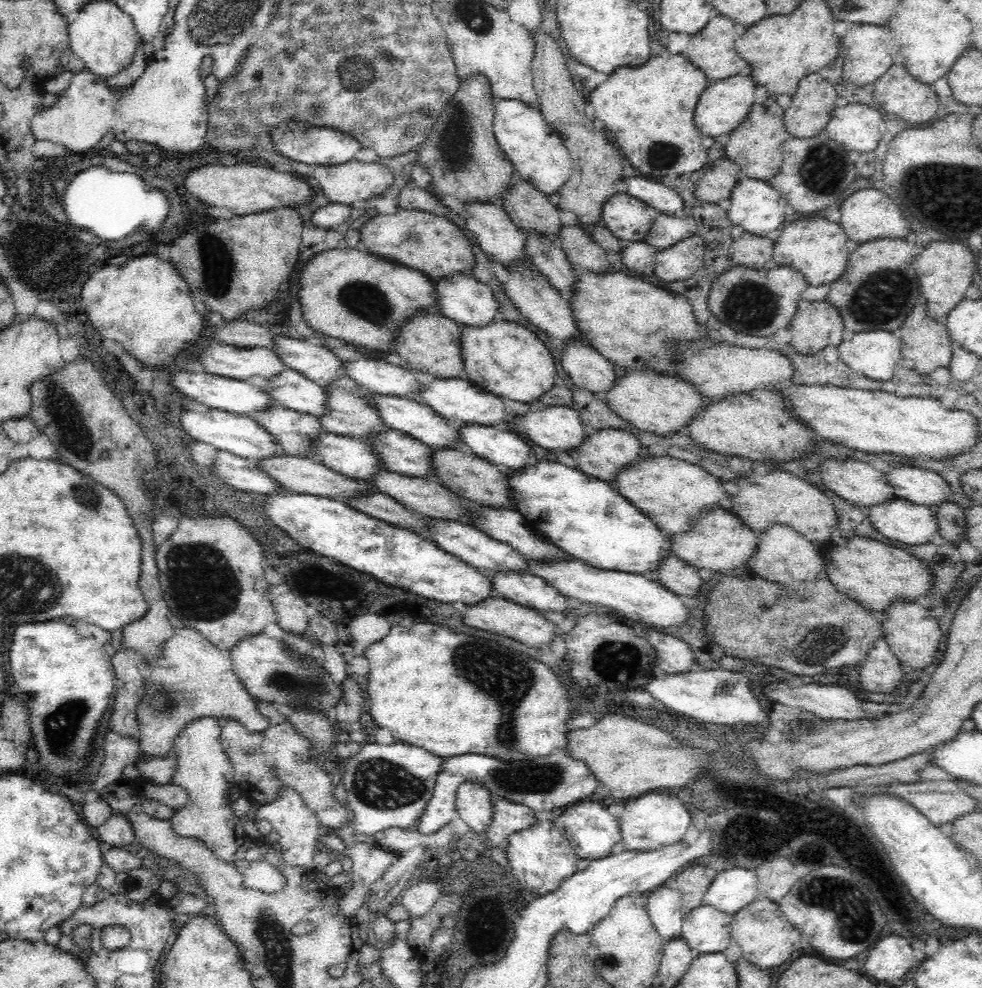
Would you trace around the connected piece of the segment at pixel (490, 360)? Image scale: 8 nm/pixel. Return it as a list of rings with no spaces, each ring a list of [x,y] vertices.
[[[492,322],[483,327],[462,327],[461,349],[468,381],[498,397],[524,404],[539,401],[560,383],[554,357],[535,332],[515,322]]]

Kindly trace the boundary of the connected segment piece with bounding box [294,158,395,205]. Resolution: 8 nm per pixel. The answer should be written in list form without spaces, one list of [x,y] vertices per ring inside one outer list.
[[[355,158],[336,166],[322,166],[300,164],[294,172],[301,174],[311,174],[320,182],[322,192],[326,195],[329,202],[341,202],[351,205],[356,199],[369,200],[374,196],[381,195],[387,191],[394,182],[394,173],[388,168],[387,164],[379,160],[374,162],[360,162]]]

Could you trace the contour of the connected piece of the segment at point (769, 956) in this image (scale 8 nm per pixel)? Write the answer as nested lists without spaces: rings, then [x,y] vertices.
[[[754,899],[754,902],[741,908],[733,918],[729,928],[731,929],[731,942],[742,948],[741,953],[744,958],[756,966],[764,968],[774,968],[790,960],[794,954],[800,954],[802,950],[802,940],[800,934],[796,932],[794,926],[790,926],[780,909],[770,900]]]

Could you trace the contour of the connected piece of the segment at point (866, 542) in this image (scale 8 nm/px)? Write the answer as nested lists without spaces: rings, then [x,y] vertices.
[[[864,537],[847,540],[846,547],[819,547],[826,558],[827,578],[840,593],[858,601],[875,615],[885,613],[896,603],[915,603],[920,597],[933,595],[931,570],[905,547],[887,545]]]

